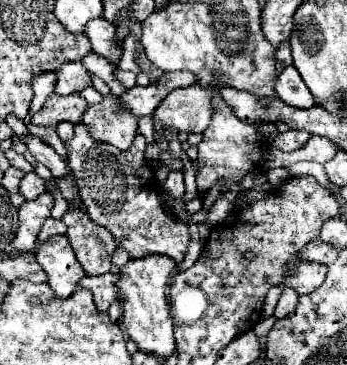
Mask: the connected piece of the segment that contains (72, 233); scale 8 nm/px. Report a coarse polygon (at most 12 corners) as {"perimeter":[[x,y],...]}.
{"perimeter":[[85,208],[61,218],[87,274],[111,270],[117,240]]}

